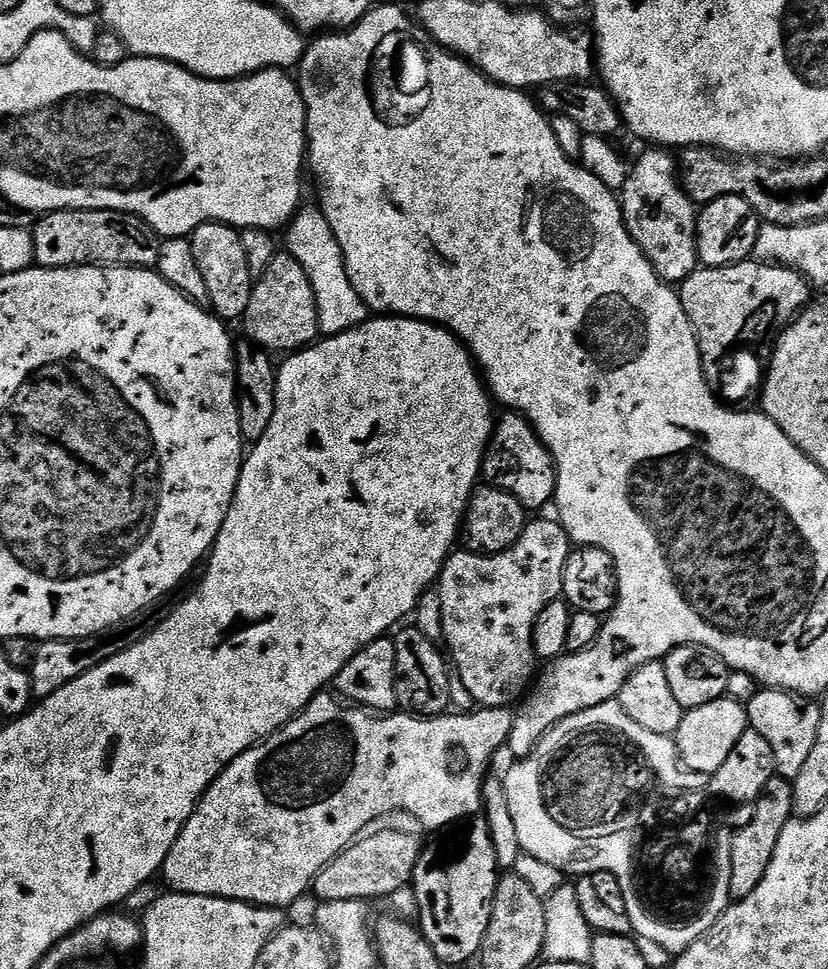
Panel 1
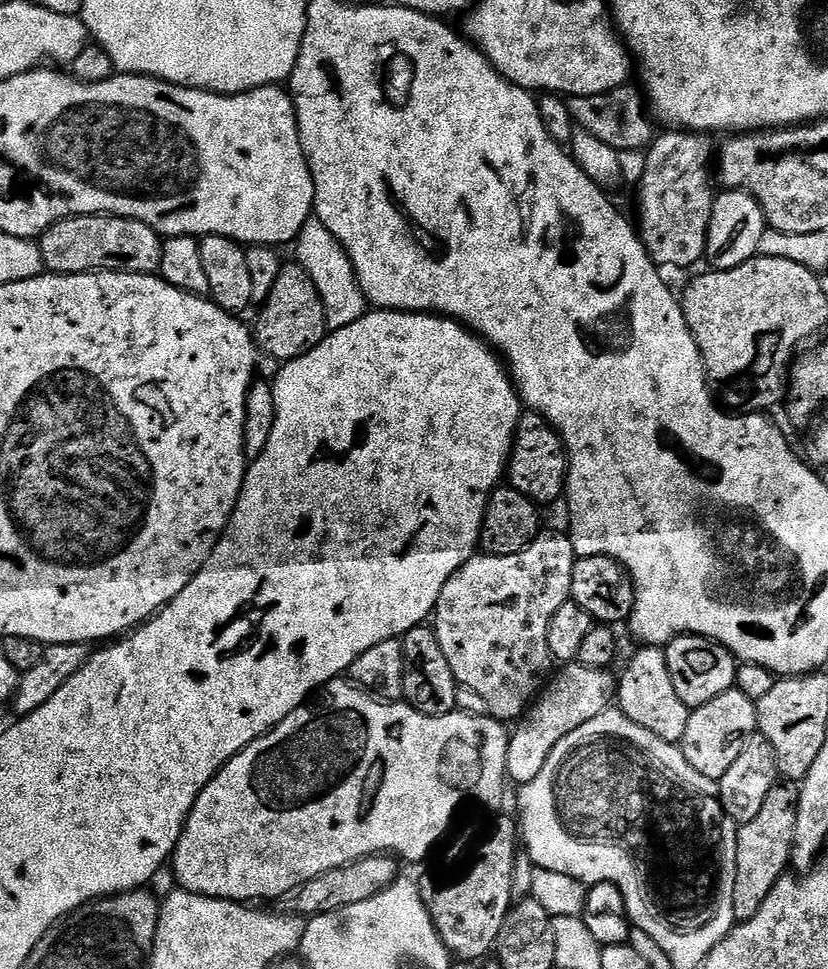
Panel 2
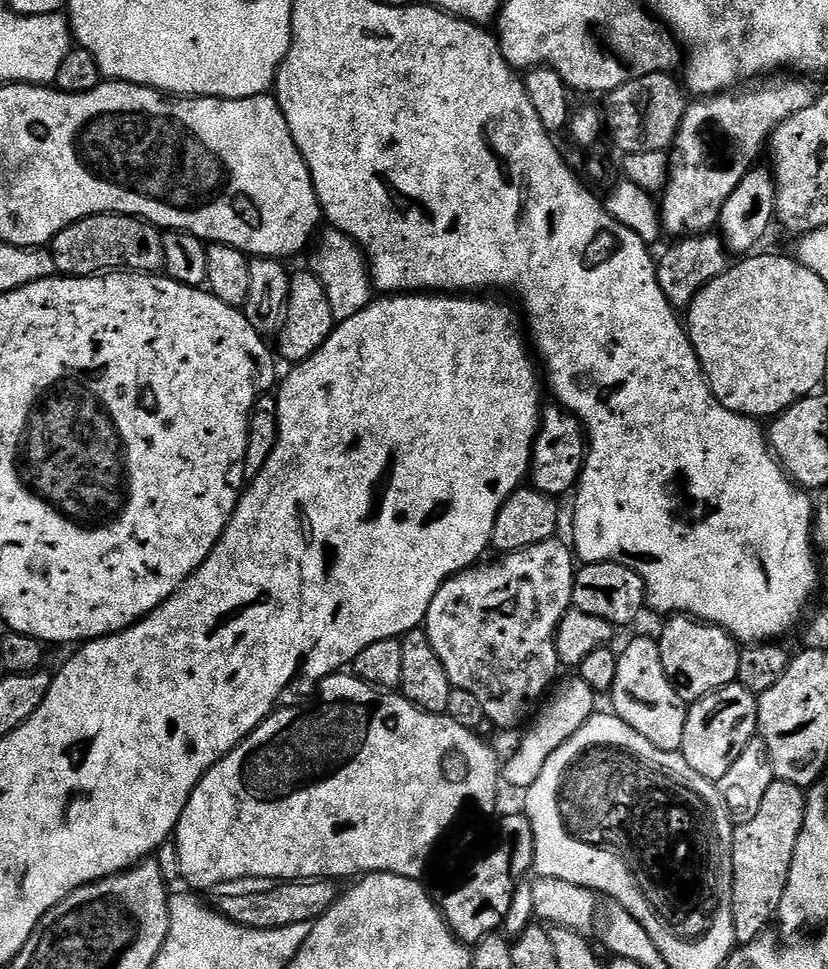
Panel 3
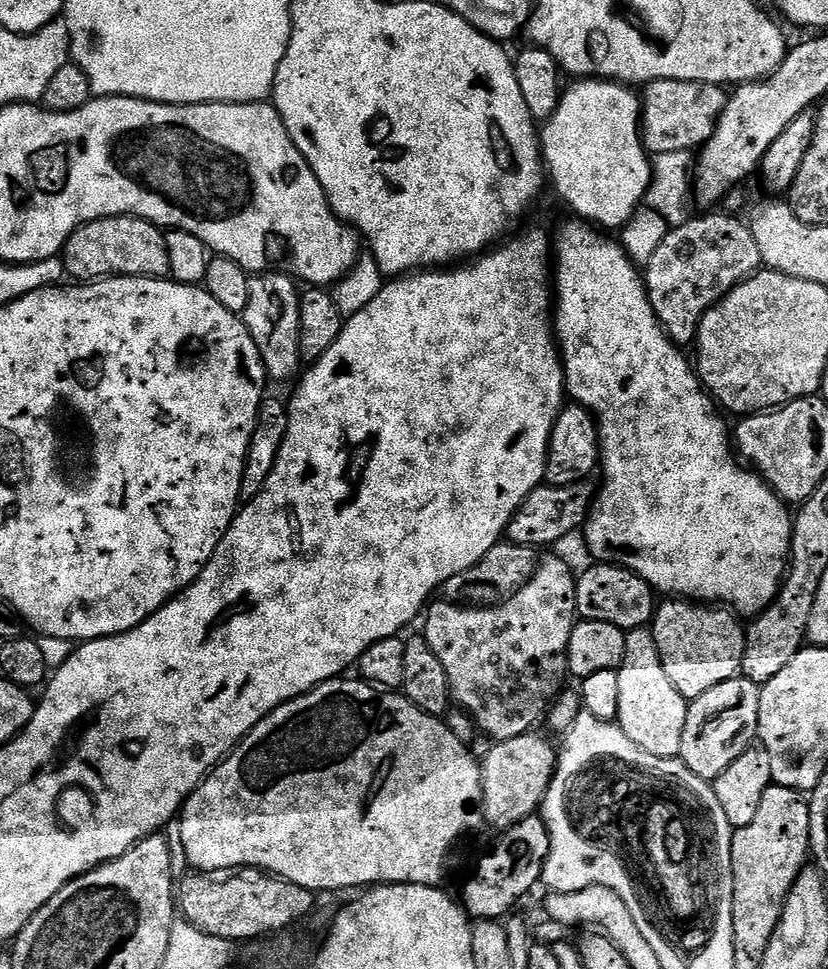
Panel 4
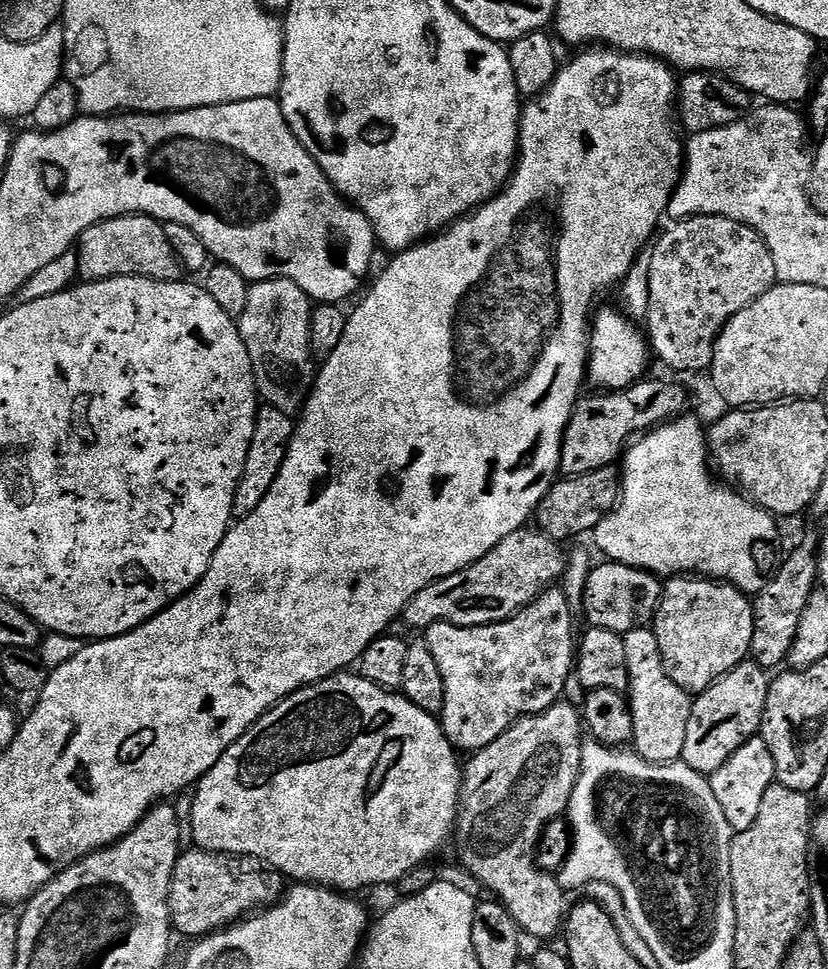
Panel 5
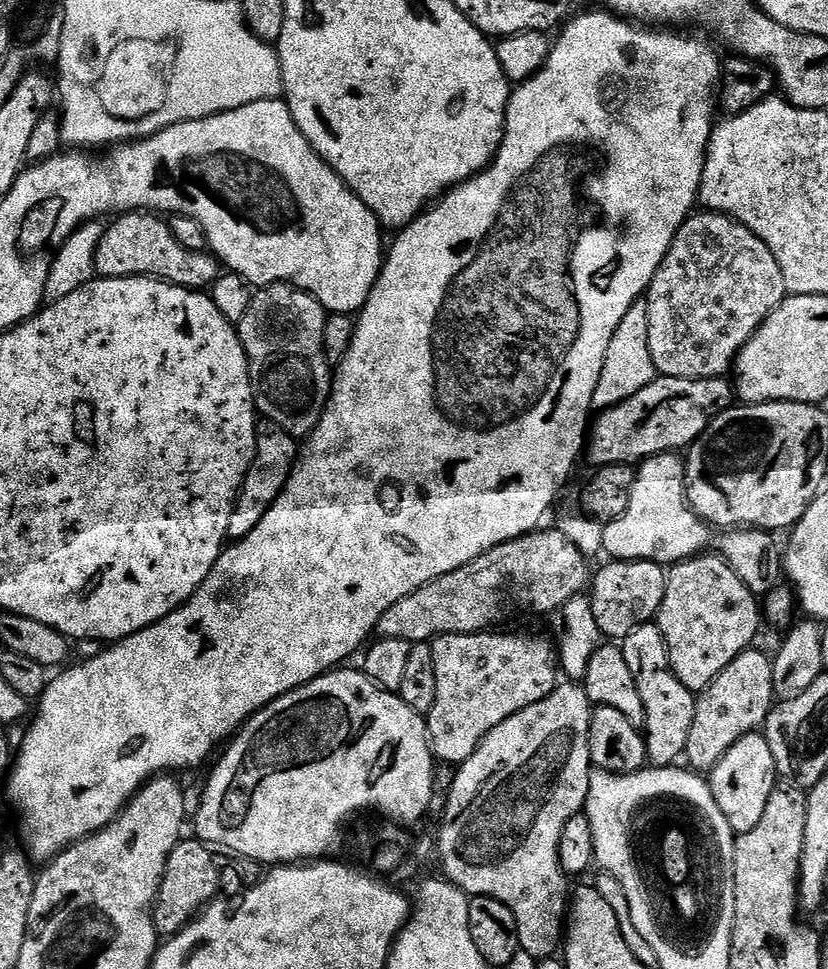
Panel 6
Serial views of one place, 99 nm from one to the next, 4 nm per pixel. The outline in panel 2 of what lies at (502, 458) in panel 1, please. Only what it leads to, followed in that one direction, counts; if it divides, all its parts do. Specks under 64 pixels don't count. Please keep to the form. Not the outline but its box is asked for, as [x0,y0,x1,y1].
[507,411,568,506]

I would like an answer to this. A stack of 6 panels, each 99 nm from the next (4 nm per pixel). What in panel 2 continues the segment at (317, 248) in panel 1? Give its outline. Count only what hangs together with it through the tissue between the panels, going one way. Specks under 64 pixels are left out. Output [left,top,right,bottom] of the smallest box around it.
[294,218,368,331]

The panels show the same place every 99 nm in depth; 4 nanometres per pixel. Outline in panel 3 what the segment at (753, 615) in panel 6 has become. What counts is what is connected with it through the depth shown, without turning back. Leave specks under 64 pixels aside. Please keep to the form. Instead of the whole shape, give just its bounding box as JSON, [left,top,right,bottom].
[658,614,741,702]

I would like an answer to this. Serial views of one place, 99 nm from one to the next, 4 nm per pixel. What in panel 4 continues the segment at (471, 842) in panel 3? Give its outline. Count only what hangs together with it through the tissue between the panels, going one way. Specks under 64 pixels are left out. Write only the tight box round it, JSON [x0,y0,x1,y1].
[462,814,550,921]

